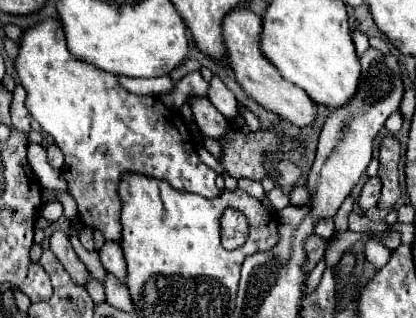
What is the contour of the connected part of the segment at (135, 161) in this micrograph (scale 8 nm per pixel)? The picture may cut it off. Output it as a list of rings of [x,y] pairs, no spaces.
[[[46,19],[44,23],[28,29],[20,39],[20,55],[16,59],[18,77],[28,93],[26,107],[40,123],[40,127],[50,133],[56,145],[64,153],[62,175],[68,179],[68,189],[78,203],[78,219],[88,229],[100,229],[104,239],[114,239],[120,243],[122,227],[120,227],[120,211],[122,201],[118,195],[120,177],[126,173],[140,173],[154,179],[168,181],[174,189],[196,193],[202,197],[218,197],[220,189],[216,187],[216,171],[200,161],[196,143],[190,137],[188,125],[180,115],[176,115],[176,123],[170,117],[170,111],[158,97],[140,97],[128,93],[118,85],[116,77],[108,71],[100,71],[98,67],[90,67],[88,63],[70,55],[64,39],[62,25],[54,19]]]

